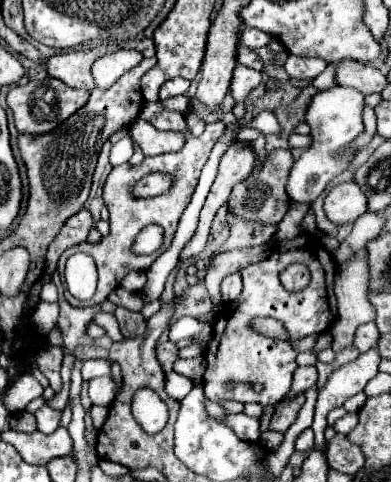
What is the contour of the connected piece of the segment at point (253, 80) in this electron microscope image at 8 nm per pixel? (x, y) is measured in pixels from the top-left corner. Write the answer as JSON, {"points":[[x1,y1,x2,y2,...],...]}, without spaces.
{"points":[[234,68,234,78,232,78,230,90,232,90,234,100,236,100,234,116,238,120,242,120,242,116,244,116,244,104,242,102,246,100,246,96,250,94,250,90,260,84,260,80,262,80,262,76,256,70,250,70,250,68]]}

